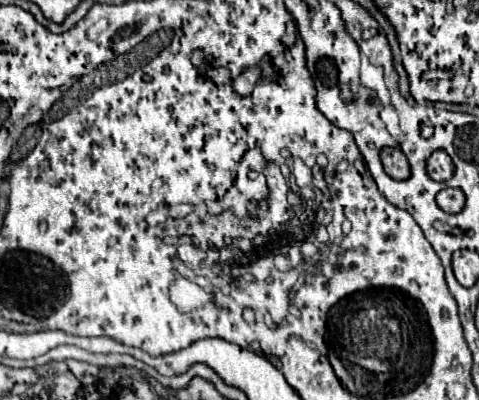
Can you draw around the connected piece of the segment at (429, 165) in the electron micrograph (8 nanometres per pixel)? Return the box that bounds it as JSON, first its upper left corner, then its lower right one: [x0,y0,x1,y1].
[426,150,454,182]

